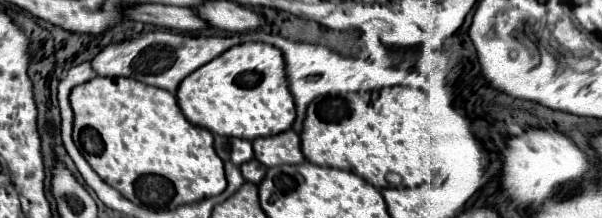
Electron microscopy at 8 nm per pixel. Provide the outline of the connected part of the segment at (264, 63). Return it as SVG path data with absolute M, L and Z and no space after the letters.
M242 43L224 51L220 57L202 65L198 71L188 75L176 93L178 105L186 119L198 127L204 127L216 135L238 137L246 141L254 141L258 137L272 137L284 133L296 121L296 105L286 79L286 63L280 49L268 43Z

